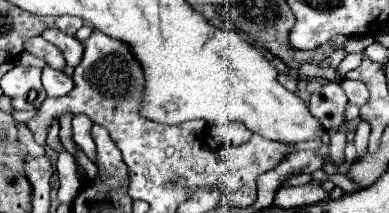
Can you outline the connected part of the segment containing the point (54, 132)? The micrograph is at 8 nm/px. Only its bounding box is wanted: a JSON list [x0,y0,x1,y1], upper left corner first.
[47,121,63,154]

